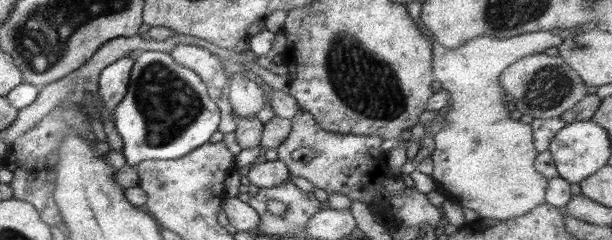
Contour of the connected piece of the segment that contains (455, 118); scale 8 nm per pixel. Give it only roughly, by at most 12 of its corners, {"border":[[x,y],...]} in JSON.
{"border":[[550,31],[431,41],[450,96],[429,174],[482,218],[543,204],[530,125],[500,72],[557,47]]}

